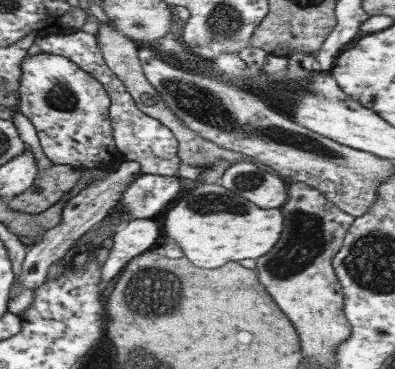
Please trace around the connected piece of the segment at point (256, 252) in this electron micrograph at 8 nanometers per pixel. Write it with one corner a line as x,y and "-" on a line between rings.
199,184
193,190
184,189
181,198
173,208
167,210
171,216
161,217
162,230
167,234
166,238
171,238
183,254
199,268
219,268
229,260
245,260
245,258
259,258
267,254
279,238
282,237
284,229
284,218
279,209
257,208
253,202
247,202
245,198
235,196
235,192
229,192
220,184

